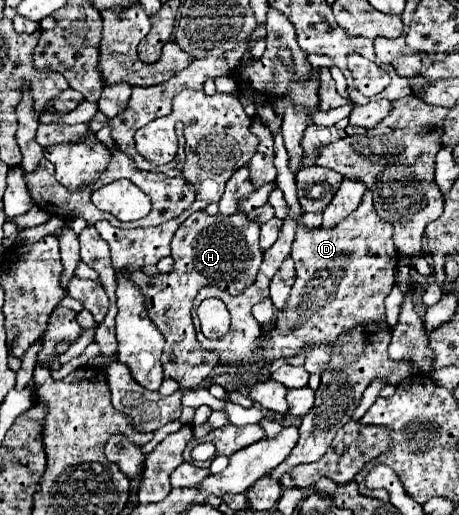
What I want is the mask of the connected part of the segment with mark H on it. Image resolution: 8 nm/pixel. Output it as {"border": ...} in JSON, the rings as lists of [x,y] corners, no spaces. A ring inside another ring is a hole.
{"border":[[[195,211],[189,215],[177,233],[173,235],[173,271],[147,277],[141,271],[131,271],[129,279],[139,287],[145,297],[145,309],[149,311],[151,321],[165,337],[163,349],[163,369],[165,377],[179,383],[179,391],[191,391],[203,385],[211,375],[211,369],[217,365],[217,355],[205,351],[195,337],[191,321],[191,299],[205,285],[217,285],[227,289],[231,295],[243,293],[257,275],[257,269],[263,259],[259,249],[259,225],[249,221],[245,213],[235,215],[207,215],[205,211]]]}

